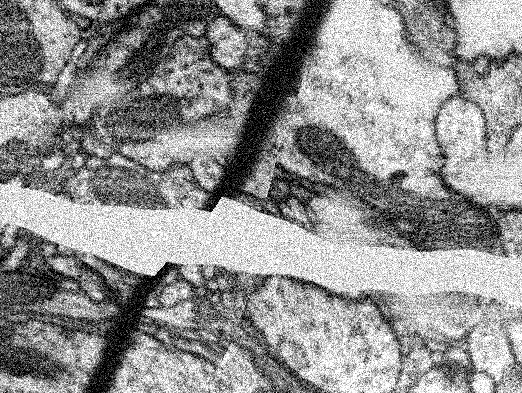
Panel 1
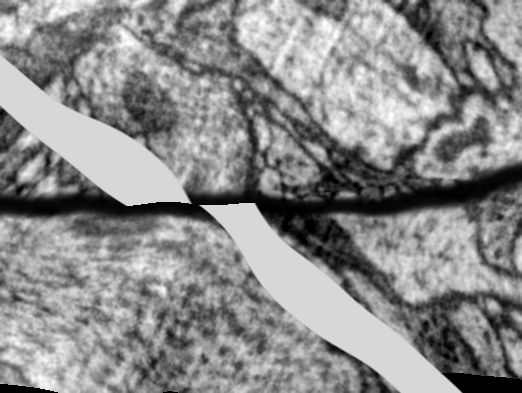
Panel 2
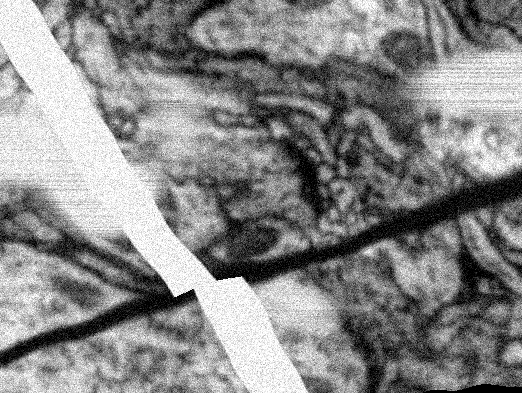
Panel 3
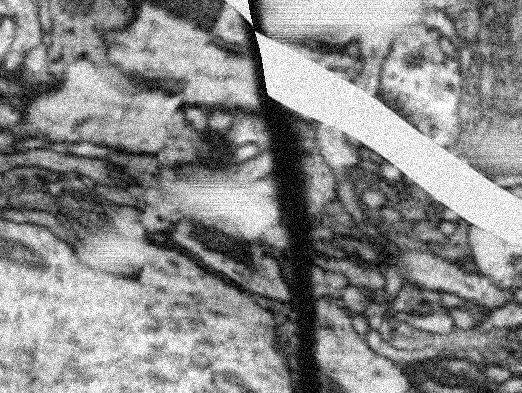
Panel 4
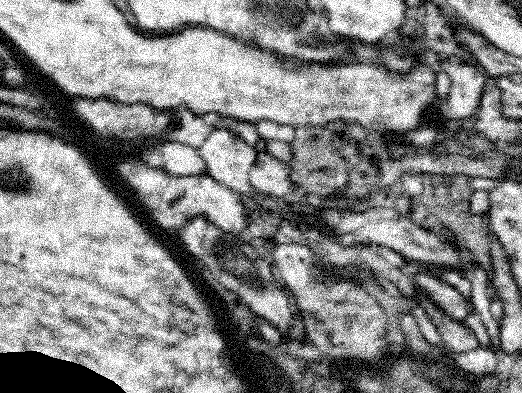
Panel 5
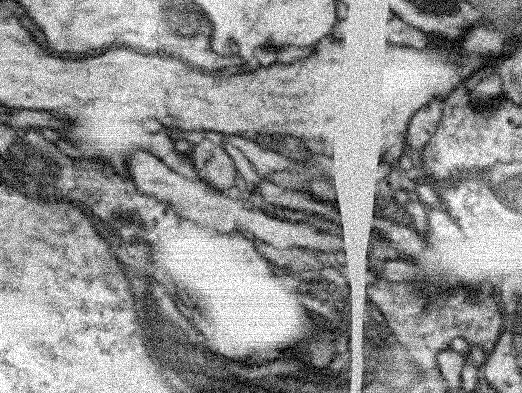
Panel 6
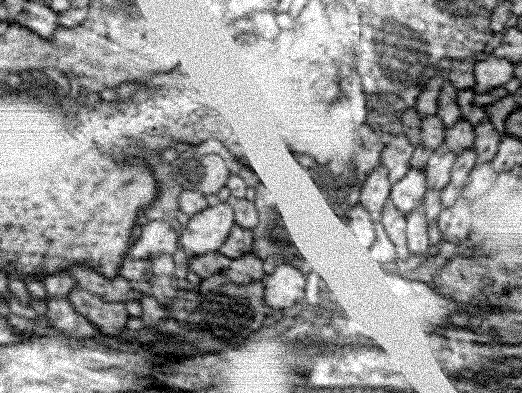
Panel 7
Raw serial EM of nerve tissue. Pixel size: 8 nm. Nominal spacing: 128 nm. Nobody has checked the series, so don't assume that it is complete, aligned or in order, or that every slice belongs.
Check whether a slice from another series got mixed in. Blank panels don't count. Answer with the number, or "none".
7

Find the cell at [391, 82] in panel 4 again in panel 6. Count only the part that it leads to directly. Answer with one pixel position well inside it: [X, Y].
[424, 125]

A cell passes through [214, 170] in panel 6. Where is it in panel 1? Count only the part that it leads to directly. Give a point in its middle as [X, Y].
[181, 291]

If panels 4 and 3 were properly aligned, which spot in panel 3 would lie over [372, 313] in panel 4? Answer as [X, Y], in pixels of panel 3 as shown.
[454, 269]

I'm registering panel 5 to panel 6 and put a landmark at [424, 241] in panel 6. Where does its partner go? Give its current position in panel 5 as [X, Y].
[446, 227]

